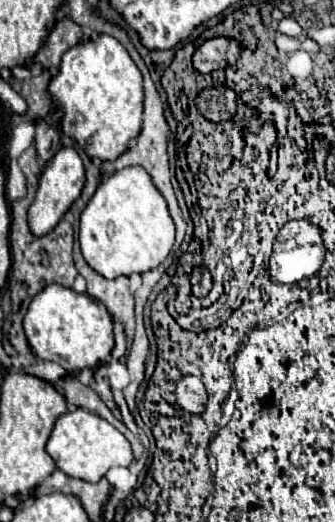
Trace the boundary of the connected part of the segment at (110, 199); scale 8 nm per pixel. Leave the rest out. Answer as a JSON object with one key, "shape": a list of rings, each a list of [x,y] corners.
{"shape":[[[125,167],[121,171],[115,171],[111,177],[107,177],[87,203],[85,211],[81,213],[81,227],[79,227],[79,241],[81,251],[85,255],[85,261],[107,279],[113,279],[117,275],[131,275],[131,273],[145,273],[161,265],[175,241],[175,223],[169,215],[167,201],[161,195],[161,191],[153,185],[151,175],[143,167]]]}

